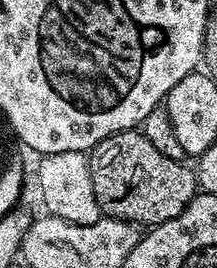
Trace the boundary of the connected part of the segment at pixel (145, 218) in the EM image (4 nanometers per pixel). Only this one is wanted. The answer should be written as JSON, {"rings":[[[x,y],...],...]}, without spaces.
{"rings":[[[141,131],[117,132],[89,153],[92,190],[105,215],[139,226],[163,224],[190,205],[196,195],[196,172],[180,160],[160,154]]]}

